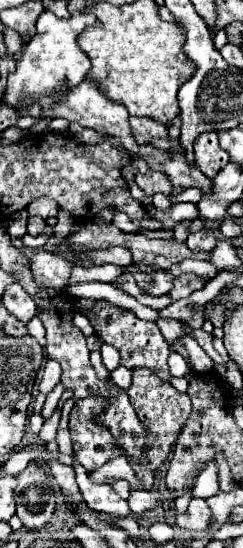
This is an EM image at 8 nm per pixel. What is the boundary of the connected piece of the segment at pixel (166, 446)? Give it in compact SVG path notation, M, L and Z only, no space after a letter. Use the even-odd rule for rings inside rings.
M135 369L133 371L133 383L127 389L127 393L129 393L131 403L135 405L139 419L149 429L149 445L151 447L147 449L147 463L151 465L153 471L157 471L159 465L167 459L171 447L175 445L175 441L181 433L183 423L187 421L187 417L191 413L191 401L187 397L187 393L179 393L171 383L161 381L149 369Z

